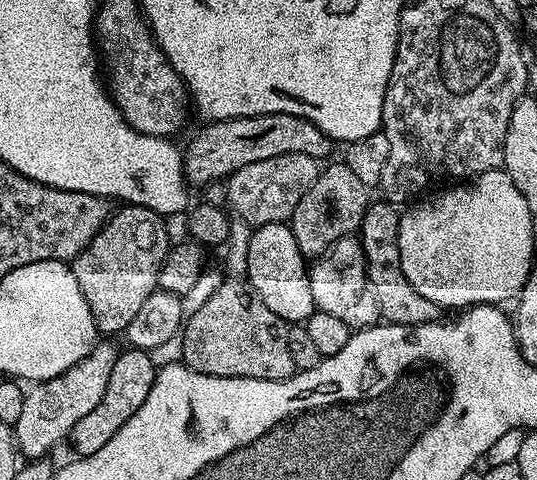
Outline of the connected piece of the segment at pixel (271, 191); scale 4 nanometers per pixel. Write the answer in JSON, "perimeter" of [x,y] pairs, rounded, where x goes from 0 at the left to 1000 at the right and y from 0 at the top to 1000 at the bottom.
{"perimeter":[[[529,319],[529,327],[499,327],[499,335],[469,335],[469,344],[454,344],[454,352],[426,367],[417,406],[425,423],[428,415],[434,446],[467,475],[533,465],[551,427],[559,427],[559,410],[592,375],[594,354],[594,333],[566,319]]]}

